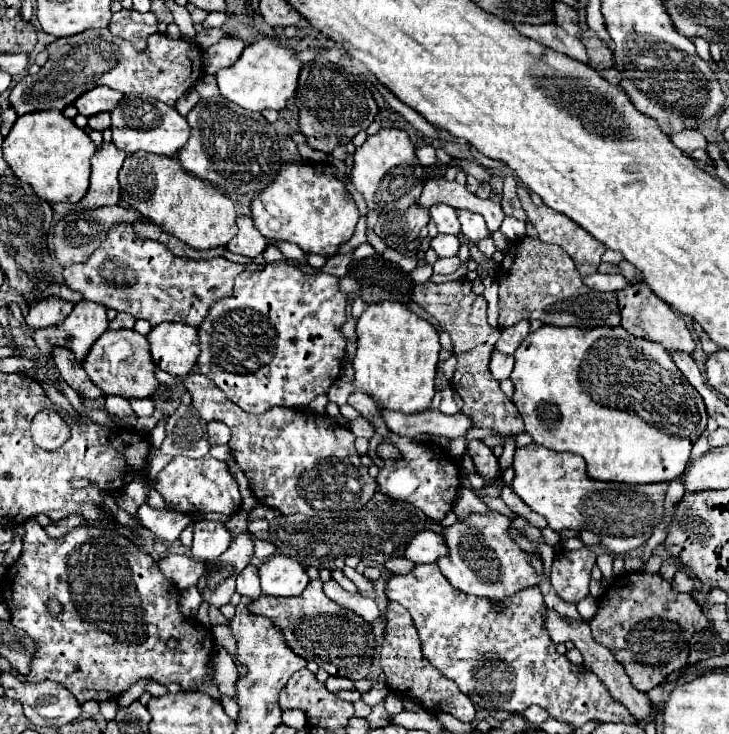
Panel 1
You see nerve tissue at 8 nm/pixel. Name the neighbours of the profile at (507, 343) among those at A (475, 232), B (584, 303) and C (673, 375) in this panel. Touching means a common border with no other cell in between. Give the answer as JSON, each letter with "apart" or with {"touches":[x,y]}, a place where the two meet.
{"A":"apart","B":{"touches":[516,322]},"C":{"touches":[521,342]}}

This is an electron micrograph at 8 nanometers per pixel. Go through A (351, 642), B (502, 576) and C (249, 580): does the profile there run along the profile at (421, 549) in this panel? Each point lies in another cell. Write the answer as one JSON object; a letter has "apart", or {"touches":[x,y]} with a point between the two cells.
{"A":"apart","B":{"touches":[445,546]},"C":"apart"}

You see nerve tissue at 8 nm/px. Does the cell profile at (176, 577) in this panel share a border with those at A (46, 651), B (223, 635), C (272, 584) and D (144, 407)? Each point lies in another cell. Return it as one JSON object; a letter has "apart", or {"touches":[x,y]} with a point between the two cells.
{"A":{"touches":[167,578]},"B":"apart","C":"apart","D":"apart"}

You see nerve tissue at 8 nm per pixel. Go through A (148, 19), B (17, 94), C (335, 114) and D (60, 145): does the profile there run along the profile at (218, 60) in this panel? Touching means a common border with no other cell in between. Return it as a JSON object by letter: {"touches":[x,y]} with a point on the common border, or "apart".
{"A":"apart","B":{"touches":[201,61]},"C":"apart","D":"apart"}

